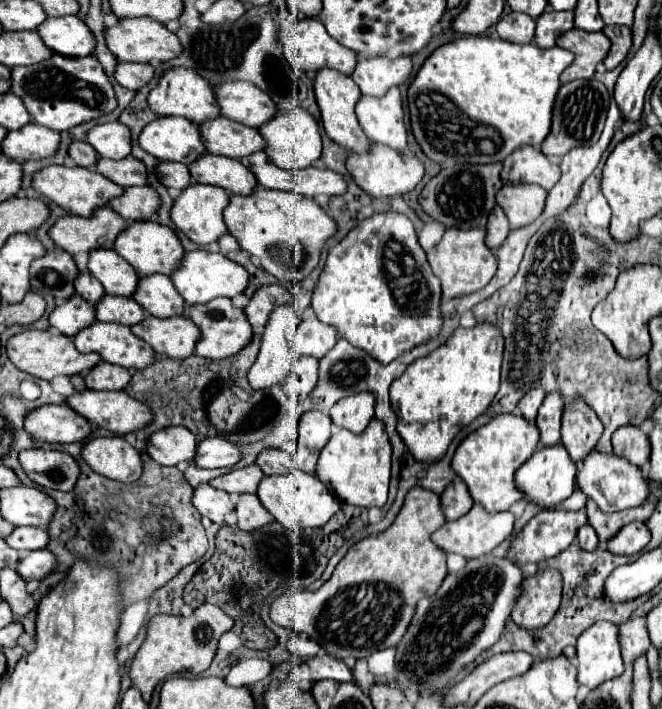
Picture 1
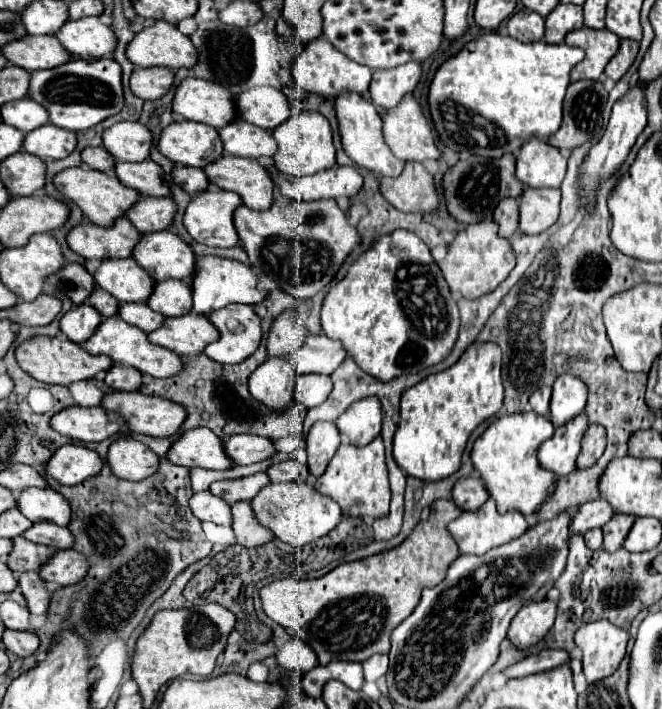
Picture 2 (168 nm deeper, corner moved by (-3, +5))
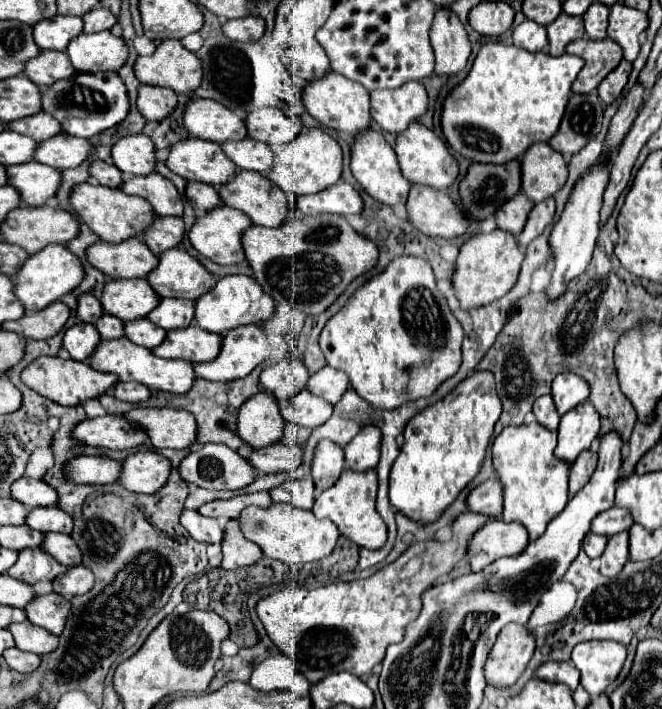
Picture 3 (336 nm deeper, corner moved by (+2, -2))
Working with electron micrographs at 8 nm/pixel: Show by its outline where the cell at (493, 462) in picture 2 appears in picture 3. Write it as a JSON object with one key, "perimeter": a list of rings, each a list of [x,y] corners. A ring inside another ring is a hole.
{"perimeter":[[[539,423],[531,425],[509,425],[505,427],[491,445],[491,463],[501,481],[503,489],[503,519],[519,521],[525,525],[529,539],[537,539],[547,523],[567,503],[567,481],[569,465],[553,455],[557,445],[557,433],[545,429]]]}

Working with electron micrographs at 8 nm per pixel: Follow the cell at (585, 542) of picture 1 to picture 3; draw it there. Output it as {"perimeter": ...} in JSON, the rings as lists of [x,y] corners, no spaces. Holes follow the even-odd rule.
{"perimeter":[[[587,533],[585,539],[583,539],[583,551],[585,551],[591,559],[597,559],[597,557],[601,557],[601,553],[603,553],[603,549],[605,549],[605,543],[607,543],[607,537],[595,535],[595,533]]]}

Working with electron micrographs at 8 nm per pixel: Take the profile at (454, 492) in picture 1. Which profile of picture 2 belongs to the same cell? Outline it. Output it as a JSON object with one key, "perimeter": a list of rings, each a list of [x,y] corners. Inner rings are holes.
{"perimeter":[[[480,476],[462,478],[456,482],[456,486],[452,490],[452,500],[462,510],[478,510],[488,498],[490,498],[490,494]]]}

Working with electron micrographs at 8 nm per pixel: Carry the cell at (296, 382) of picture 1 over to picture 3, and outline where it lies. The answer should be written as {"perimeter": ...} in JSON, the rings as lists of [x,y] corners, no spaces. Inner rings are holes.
{"perimeter":[[[303,389],[291,399],[291,403],[287,407],[281,409],[281,413],[287,421],[313,429],[331,417],[333,405],[327,403],[325,399],[309,393],[307,389]]]}

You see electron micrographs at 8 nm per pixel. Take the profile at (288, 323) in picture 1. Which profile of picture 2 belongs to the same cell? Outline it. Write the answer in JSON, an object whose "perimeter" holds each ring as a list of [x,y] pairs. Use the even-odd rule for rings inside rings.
{"perimeter":[[[268,358],[260,364],[248,380],[250,394],[274,412],[284,412],[294,400],[294,360],[292,358]]]}

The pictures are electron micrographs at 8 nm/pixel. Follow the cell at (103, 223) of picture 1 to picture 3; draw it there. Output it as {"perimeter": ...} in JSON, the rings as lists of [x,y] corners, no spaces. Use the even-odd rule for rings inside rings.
{"perimeter":[[[137,237],[121,243],[97,241],[87,247],[85,257],[109,279],[143,279],[157,265],[157,255]]]}

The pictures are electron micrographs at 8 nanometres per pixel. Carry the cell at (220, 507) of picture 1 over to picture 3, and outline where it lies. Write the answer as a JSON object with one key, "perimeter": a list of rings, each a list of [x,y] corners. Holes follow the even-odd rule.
{"perimeter":[[[185,509],[181,513],[181,525],[189,531],[189,535],[195,541],[201,541],[201,543],[221,543],[221,539],[223,539],[223,529],[217,523],[217,519],[205,517],[199,511]]]}

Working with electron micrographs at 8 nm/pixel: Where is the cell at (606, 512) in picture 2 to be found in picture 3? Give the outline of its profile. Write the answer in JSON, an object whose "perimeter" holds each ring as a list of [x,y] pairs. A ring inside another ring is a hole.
{"perimeter":[[[611,507],[609,511],[599,513],[593,523],[591,523],[591,531],[597,535],[605,535],[611,537],[613,533],[619,533],[623,529],[629,529],[633,525],[633,519],[629,517],[629,509],[619,509],[619,507]]]}

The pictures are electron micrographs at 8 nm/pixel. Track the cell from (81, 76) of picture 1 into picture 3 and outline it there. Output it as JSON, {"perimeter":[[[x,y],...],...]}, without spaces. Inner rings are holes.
{"perimeter":[[[113,71],[77,73],[73,79],[55,81],[53,85],[41,89],[41,103],[43,103],[43,111],[53,115],[61,123],[63,133],[75,137],[93,137],[109,127],[115,127],[129,113],[125,83]]]}

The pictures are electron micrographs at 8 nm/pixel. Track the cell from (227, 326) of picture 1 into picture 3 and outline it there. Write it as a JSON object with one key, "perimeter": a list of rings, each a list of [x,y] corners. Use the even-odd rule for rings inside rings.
{"perimeter":[[[259,325],[229,329],[221,341],[221,353],[213,361],[193,365],[195,373],[209,381],[233,381],[247,377],[271,355],[267,337]]]}

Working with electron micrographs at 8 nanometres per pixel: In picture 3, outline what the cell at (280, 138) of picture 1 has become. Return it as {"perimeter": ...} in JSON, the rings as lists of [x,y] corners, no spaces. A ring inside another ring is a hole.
{"perimeter":[[[311,127],[305,133],[301,131],[301,133],[297,133],[297,137],[293,141],[275,149],[275,163],[267,171],[267,177],[275,185],[279,185],[285,193],[293,193],[295,197],[317,193],[317,191],[331,187],[339,181],[339,177],[341,177],[341,147],[321,127]]]}

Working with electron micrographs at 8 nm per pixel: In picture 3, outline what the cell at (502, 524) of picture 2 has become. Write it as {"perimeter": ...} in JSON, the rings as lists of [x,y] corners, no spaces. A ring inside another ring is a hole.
{"perimeter":[[[491,517],[481,529],[477,529],[467,547],[467,559],[471,569],[483,569],[497,557],[517,555],[529,543],[527,529],[517,521],[503,521],[501,517]]]}

